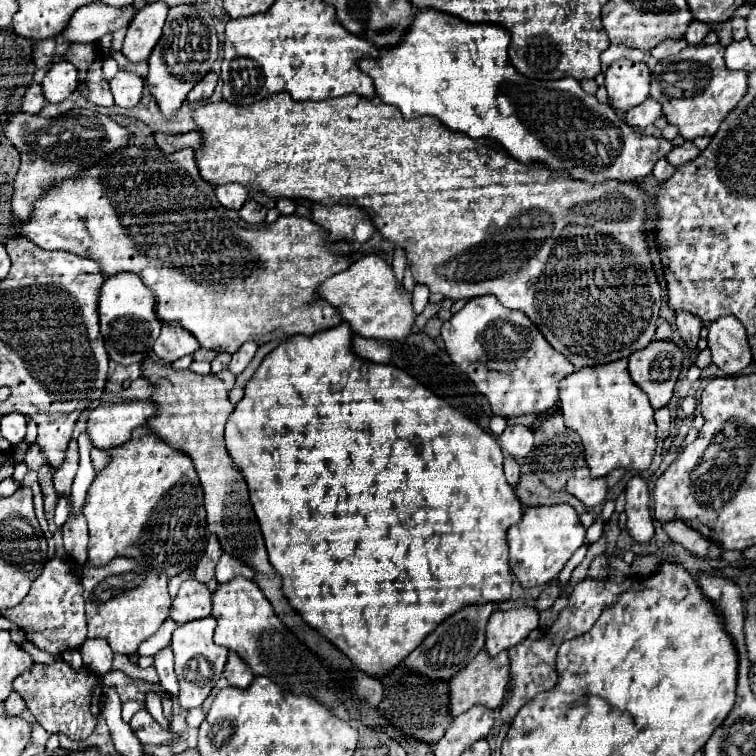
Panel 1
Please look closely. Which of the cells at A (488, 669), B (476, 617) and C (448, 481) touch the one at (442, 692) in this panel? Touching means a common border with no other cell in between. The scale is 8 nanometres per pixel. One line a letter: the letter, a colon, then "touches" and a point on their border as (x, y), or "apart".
A: touches (450, 699)
B: touches (422, 673)
C: touches (389, 669)

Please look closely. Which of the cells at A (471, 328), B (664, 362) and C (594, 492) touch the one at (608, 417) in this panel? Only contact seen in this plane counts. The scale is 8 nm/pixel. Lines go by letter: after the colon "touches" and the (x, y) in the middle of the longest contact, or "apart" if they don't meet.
A: touches (558, 386)
B: touches (638, 386)
C: touches (591, 475)

